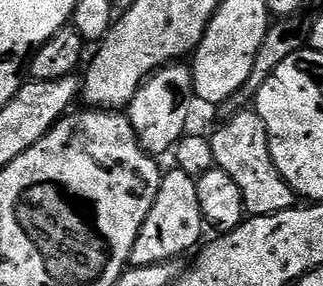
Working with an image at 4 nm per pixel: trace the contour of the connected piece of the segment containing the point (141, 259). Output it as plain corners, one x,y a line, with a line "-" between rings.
176,169
166,170
159,193
155,197
155,205
151,205
151,213
147,213
147,221
143,221
139,237
135,237
135,249
131,249
130,264
134,267
146,267
180,260
180,255
187,254
189,250
192,252
202,242
201,234
204,231
207,231
207,224
203,209
199,209
196,178

